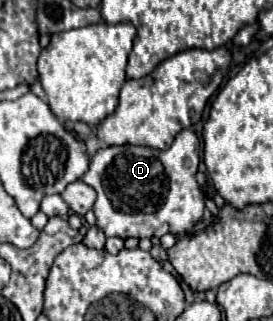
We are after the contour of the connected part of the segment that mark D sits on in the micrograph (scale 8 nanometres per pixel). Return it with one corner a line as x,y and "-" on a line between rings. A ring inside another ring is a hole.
182,130
168,150
146,146
112,146
98,150
82,182
98,192
94,204
96,226
116,238
160,238
168,232
184,234
200,222
204,194
196,182
200,140
192,130

